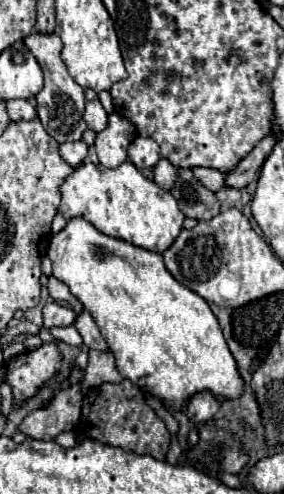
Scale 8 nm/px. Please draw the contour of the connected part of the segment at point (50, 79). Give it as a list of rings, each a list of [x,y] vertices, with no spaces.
[[[30,33],[28,37],[24,37],[24,45],[32,51],[32,55],[36,57],[44,73],[44,87],[36,95],[36,111],[38,111],[38,119],[42,121],[46,133],[54,137],[58,143],[80,141],[82,133],[88,129],[82,119],[86,97],[84,97],[84,89],[72,79],[72,75],[68,73],[60,57],[60,49],[62,49],[60,37],[56,33]]]

